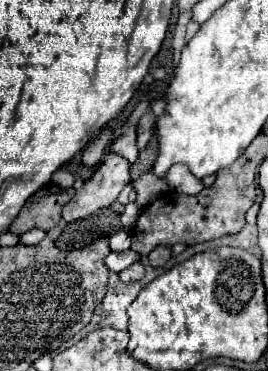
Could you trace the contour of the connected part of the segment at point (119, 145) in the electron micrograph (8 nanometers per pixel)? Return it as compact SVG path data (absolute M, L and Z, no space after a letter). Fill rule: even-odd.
M141 101L133 109L133 113L129 115L127 123L123 125L123 135L119 139L115 139L113 145L111 145L111 151L123 155L129 163L137 161L137 155L139 155L139 149L137 149L137 143L135 143L137 141L137 123L147 109L149 109L149 101Z

